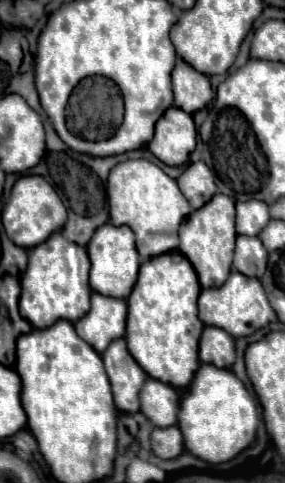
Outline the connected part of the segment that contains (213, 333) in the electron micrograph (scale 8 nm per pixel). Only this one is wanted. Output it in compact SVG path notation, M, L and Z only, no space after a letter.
M204 327L200 339L200 361L220 369L230 369L234 365L234 337L224 329Z

